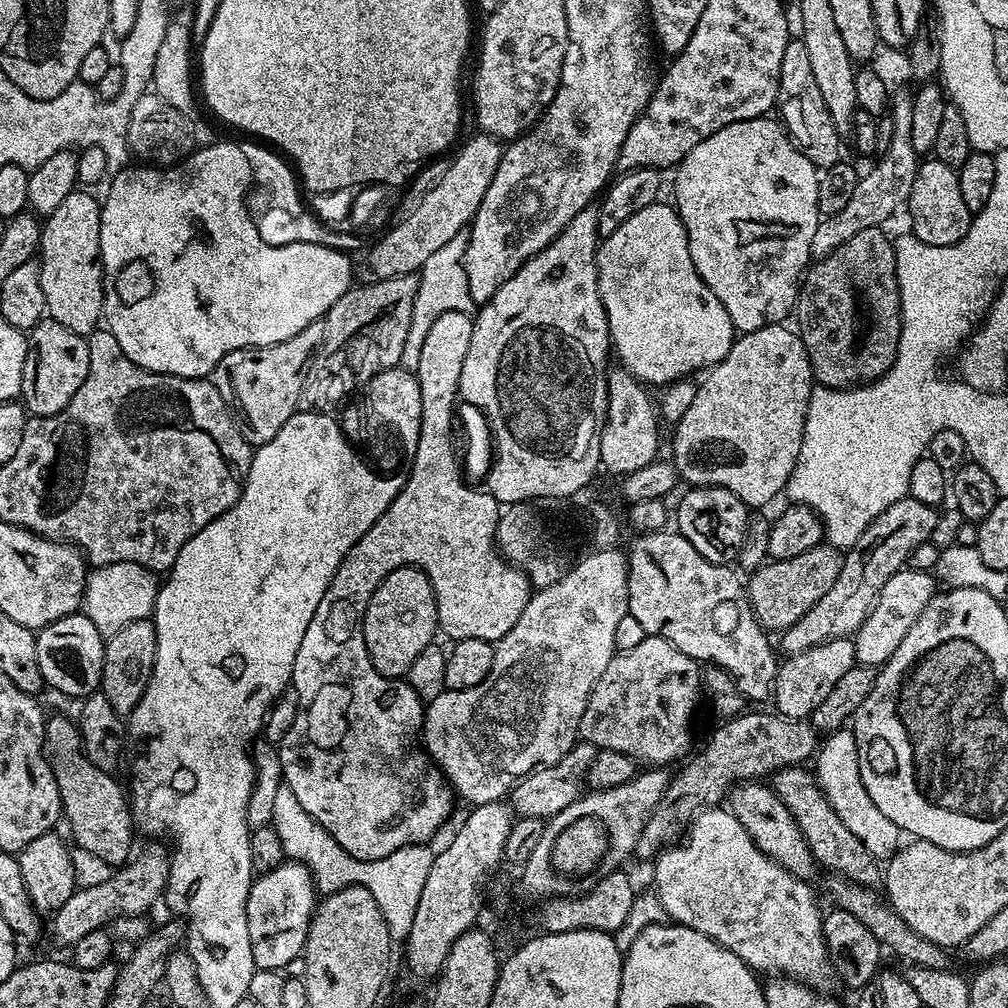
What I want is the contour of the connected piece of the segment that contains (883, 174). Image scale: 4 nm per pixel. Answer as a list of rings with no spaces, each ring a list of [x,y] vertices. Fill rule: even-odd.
[[[900,88],[893,91],[890,98],[890,115],[894,122],[894,131],[890,139],[890,145],[886,150],[879,153],[877,157],[876,166],[872,167],[870,172],[864,174],[857,182],[854,193],[845,205],[843,210],[840,210],[838,214],[832,216],[823,217],[818,228],[814,230],[813,241],[810,242],[811,254],[815,259],[823,259],[832,253],[838,246],[844,242],[848,242],[850,238],[854,238],[855,234],[859,231],[866,229],[872,229],[881,227],[886,224],[886,220],[900,207],[907,205],[907,200],[910,196],[910,192],[914,186],[914,179],[917,178],[917,170],[920,165],[920,154],[914,150],[914,146],[911,145],[911,113],[913,110],[913,91],[906,88]]]

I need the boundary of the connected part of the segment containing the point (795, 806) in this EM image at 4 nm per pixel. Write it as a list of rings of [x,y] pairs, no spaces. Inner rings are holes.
[[[804,766],[781,768],[771,777],[770,787],[776,791],[776,796],[784,803],[786,810],[794,814],[794,822],[798,822],[798,830],[802,830],[817,865],[821,869],[829,868],[829,873],[855,884],[879,885],[882,880],[882,868],[876,857],[870,854],[870,850],[866,850],[866,846],[862,846],[862,842],[858,842],[856,835],[850,834],[842,818],[834,814],[834,806],[830,806],[826,794],[816,783],[815,775],[806,769]]]

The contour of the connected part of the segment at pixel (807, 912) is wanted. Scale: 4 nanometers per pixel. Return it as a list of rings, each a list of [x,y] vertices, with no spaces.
[[[713,806],[697,811],[686,835],[679,842],[663,849],[655,857],[654,865],[656,869],[652,872],[652,880],[656,883],[654,895],[660,899],[660,905],[664,907],[664,915],[669,921],[686,926],[690,930],[698,930],[698,934],[706,934],[714,942],[718,942],[726,950],[738,954],[742,962],[748,965],[753,972],[763,974],[763,972],[772,972],[776,976],[787,976],[789,980],[800,980],[803,984],[809,985],[817,990],[827,989],[827,984],[834,980],[832,970],[832,960],[828,957],[828,947],[824,941],[824,916],[820,912],[820,904],[816,901],[816,896],[812,893],[812,884],[806,880],[799,880],[794,874],[790,874],[776,860],[771,860],[746,834],[742,822],[734,818],[734,814],[727,807]]]

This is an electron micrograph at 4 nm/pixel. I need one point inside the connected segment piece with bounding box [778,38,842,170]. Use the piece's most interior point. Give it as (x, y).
(806, 120)

